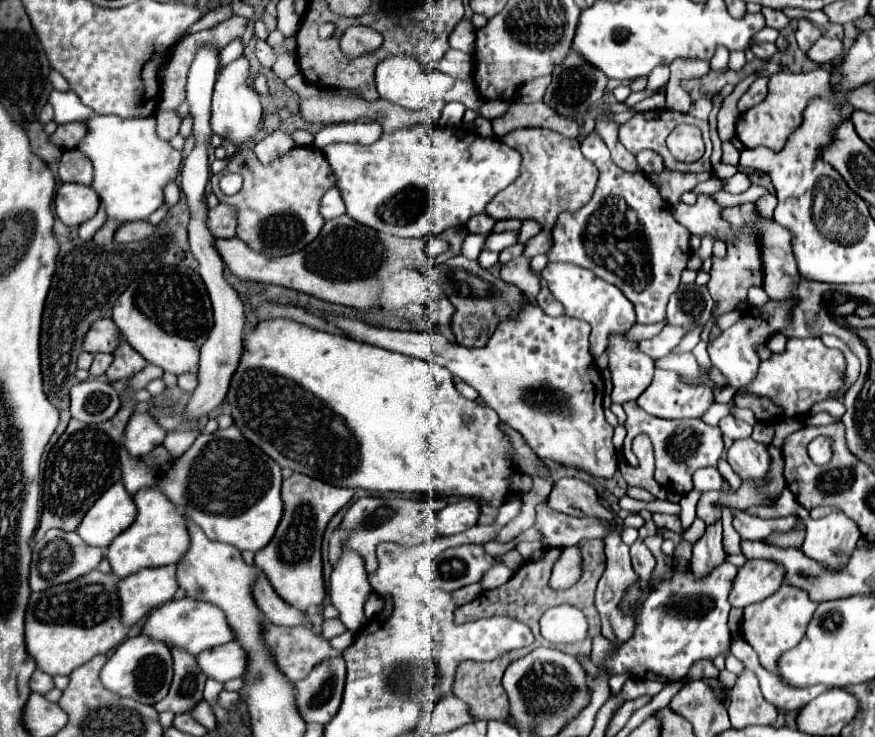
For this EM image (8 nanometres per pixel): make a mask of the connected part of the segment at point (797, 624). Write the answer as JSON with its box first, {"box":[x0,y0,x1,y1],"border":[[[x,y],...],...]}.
{"box":[742,583,816,675],"border":[[[784,583],[774,595],[760,603],[752,603],[744,607],[744,619],[742,619],[742,637],[752,645],[752,649],[758,653],[760,663],[764,669],[768,669],[774,675],[780,675],[776,671],[776,663],[782,653],[796,647],[800,639],[804,637],[804,631],[808,623],[812,621],[812,615],[816,611],[816,603],[808,597],[806,591],[800,591],[798,587],[792,587]]]}

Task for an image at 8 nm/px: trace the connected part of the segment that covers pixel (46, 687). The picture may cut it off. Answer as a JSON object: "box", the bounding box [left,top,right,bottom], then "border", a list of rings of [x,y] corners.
{"box":[30,669,54,695],"border":[[[36,669],[36,671],[34,671],[34,675],[32,675],[32,679],[30,679],[30,689],[32,689],[32,691],[36,691],[36,693],[40,693],[40,695],[46,695],[52,687],[54,687],[52,677],[50,677],[50,675],[46,675],[44,671]]]}

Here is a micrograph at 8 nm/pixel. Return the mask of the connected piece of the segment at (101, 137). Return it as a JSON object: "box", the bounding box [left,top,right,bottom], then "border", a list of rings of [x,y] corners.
{"box":[48,91,182,221],"border":[[[52,91],[48,103],[54,107],[54,121],[58,125],[84,121],[88,127],[86,137],[78,149],[88,155],[94,167],[92,189],[100,195],[106,219],[112,221],[144,221],[164,203],[164,187],[178,177],[182,153],[172,149],[168,141],[156,135],[156,119],[122,119],[116,115],[96,115],[90,107],[82,105],[74,91]]]}

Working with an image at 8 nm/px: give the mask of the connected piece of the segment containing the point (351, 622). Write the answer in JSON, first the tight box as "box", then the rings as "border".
{"box":[330,549,372,633],"border":[[[342,549],[340,559],[334,565],[330,577],[330,601],[340,611],[340,621],[348,631],[356,633],[362,629],[364,603],[372,593],[368,585],[368,573],[364,571],[364,559],[352,549]]]}

